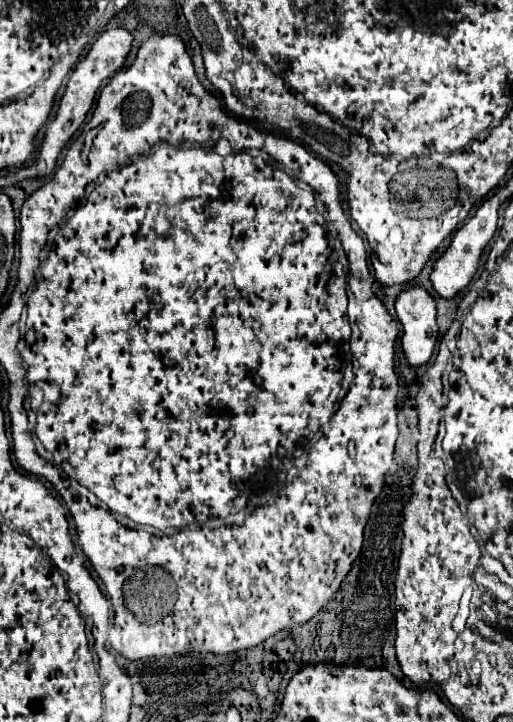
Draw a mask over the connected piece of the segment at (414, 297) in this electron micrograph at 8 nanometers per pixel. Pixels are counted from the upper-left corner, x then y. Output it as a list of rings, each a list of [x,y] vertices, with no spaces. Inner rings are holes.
[[[413,285],[413,287],[407,287],[395,301],[395,311],[397,311],[397,319],[401,321],[403,325],[403,351],[405,351],[405,357],[409,361],[409,365],[413,369],[417,369],[419,365],[427,363],[429,357],[433,355],[433,347],[435,347],[435,341],[439,337],[439,327],[437,327],[437,303],[435,299],[419,285]]]

